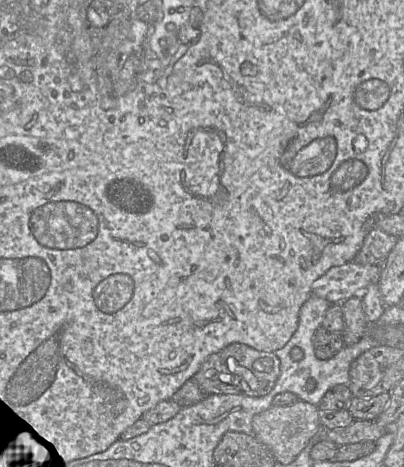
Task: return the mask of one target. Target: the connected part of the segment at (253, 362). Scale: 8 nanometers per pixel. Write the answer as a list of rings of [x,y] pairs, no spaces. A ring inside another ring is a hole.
[[[232,343],[211,354],[192,379],[206,395],[240,394],[251,397],[267,395],[280,375],[280,361],[272,352],[256,350],[246,344]]]

